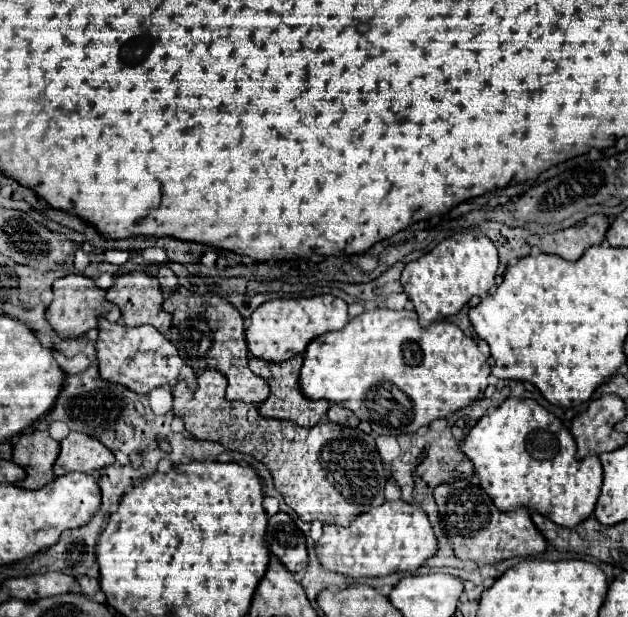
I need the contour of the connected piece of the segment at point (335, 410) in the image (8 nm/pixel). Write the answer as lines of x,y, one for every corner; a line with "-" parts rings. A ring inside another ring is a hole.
331,404
329,412
327,412
327,418
331,422
343,424
343,426
351,426
351,428
355,428
359,424
359,418
355,414
351,414
349,408
343,408
341,404

